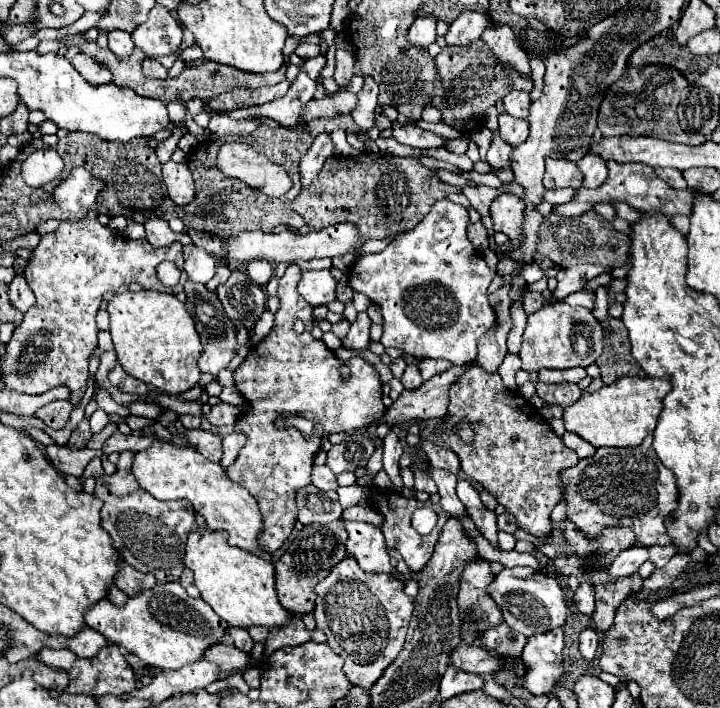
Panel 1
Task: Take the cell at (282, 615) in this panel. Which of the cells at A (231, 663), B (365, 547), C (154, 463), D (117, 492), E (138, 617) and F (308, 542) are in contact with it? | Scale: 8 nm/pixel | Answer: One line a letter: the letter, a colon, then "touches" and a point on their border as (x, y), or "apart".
A: apart
B: apart
C: touches (234, 545)
D: touches (185, 545)
E: touches (215, 612)
F: touches (276, 593)

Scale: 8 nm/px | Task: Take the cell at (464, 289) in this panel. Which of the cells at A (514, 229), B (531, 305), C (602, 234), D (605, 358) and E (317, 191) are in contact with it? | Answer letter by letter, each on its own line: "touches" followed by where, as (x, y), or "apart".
A: apart
B: apart
C: apart
D: apart
E: touches (423, 218)

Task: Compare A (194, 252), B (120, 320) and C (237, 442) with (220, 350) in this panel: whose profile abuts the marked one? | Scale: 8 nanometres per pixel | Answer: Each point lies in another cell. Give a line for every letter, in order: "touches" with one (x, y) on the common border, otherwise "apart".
A: touches (197, 282)
B: touches (198, 336)
C: apart

